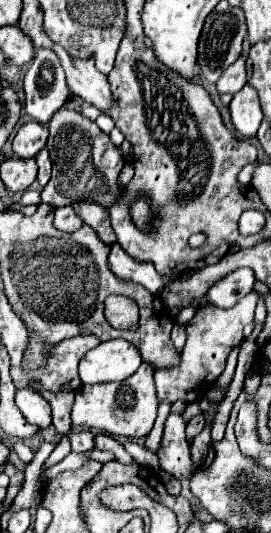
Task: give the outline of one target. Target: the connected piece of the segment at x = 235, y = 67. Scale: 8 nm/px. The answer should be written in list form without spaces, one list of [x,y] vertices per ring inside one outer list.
[[[239,58],[237,62],[233,62],[221,74],[221,78],[217,80],[217,90],[219,90],[219,94],[225,94],[225,92],[235,94],[235,92],[239,92],[245,86],[245,82],[247,82],[247,76],[245,76],[245,60]]]

